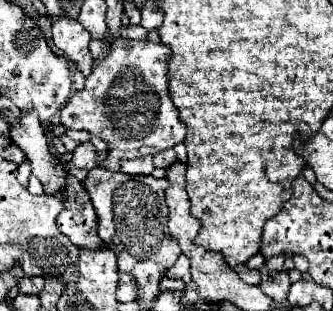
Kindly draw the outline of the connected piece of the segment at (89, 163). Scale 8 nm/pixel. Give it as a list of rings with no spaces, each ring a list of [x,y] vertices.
[[[81,143],[81,145],[75,149],[75,153],[73,153],[67,169],[69,169],[69,173],[71,173],[73,177],[77,177],[77,179],[83,183],[85,177],[87,177],[87,173],[89,173],[95,165],[97,165],[97,161],[95,161],[95,147],[93,147],[91,143]]]

